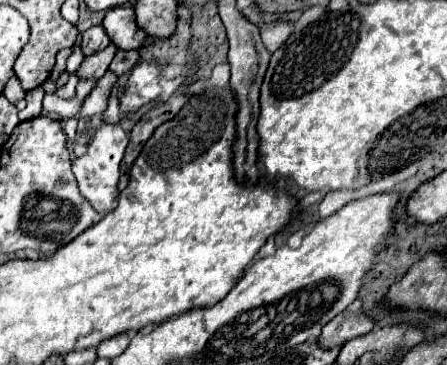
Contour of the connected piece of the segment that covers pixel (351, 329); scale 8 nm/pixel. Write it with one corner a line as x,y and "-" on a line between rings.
337,315
331,323
327,323
323,327
323,333
319,335
319,347
323,349
333,349
337,345
343,345
355,337
367,335
373,329
373,319
365,317
365,315

